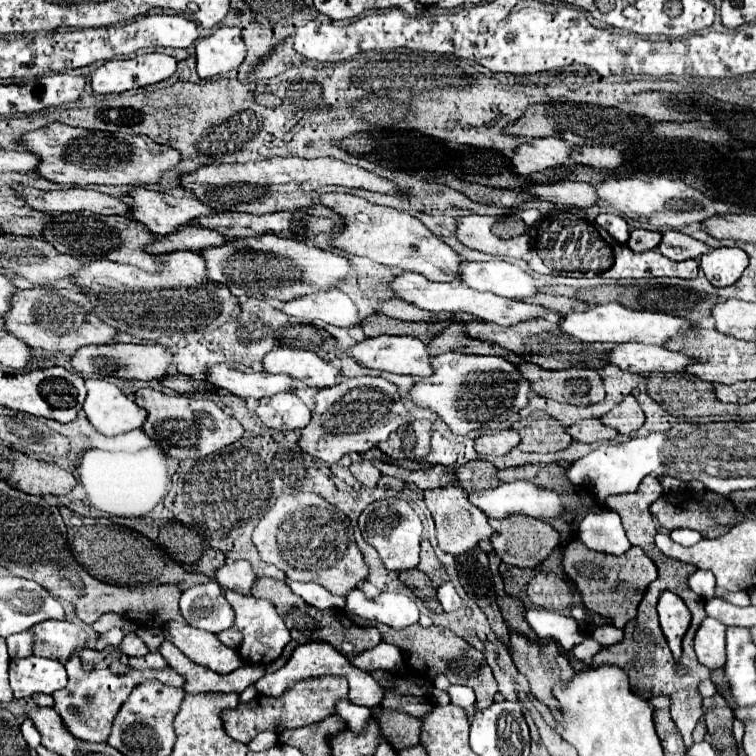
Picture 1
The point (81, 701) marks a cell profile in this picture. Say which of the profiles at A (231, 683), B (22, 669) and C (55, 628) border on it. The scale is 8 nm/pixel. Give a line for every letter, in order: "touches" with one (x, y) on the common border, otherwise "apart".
A: touches (178, 673)
B: touches (67, 680)
C: touches (70, 654)

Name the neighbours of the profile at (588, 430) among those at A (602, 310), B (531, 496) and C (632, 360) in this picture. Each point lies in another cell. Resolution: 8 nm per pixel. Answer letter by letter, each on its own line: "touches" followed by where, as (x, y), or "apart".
A: apart
B: apart
C: apart

